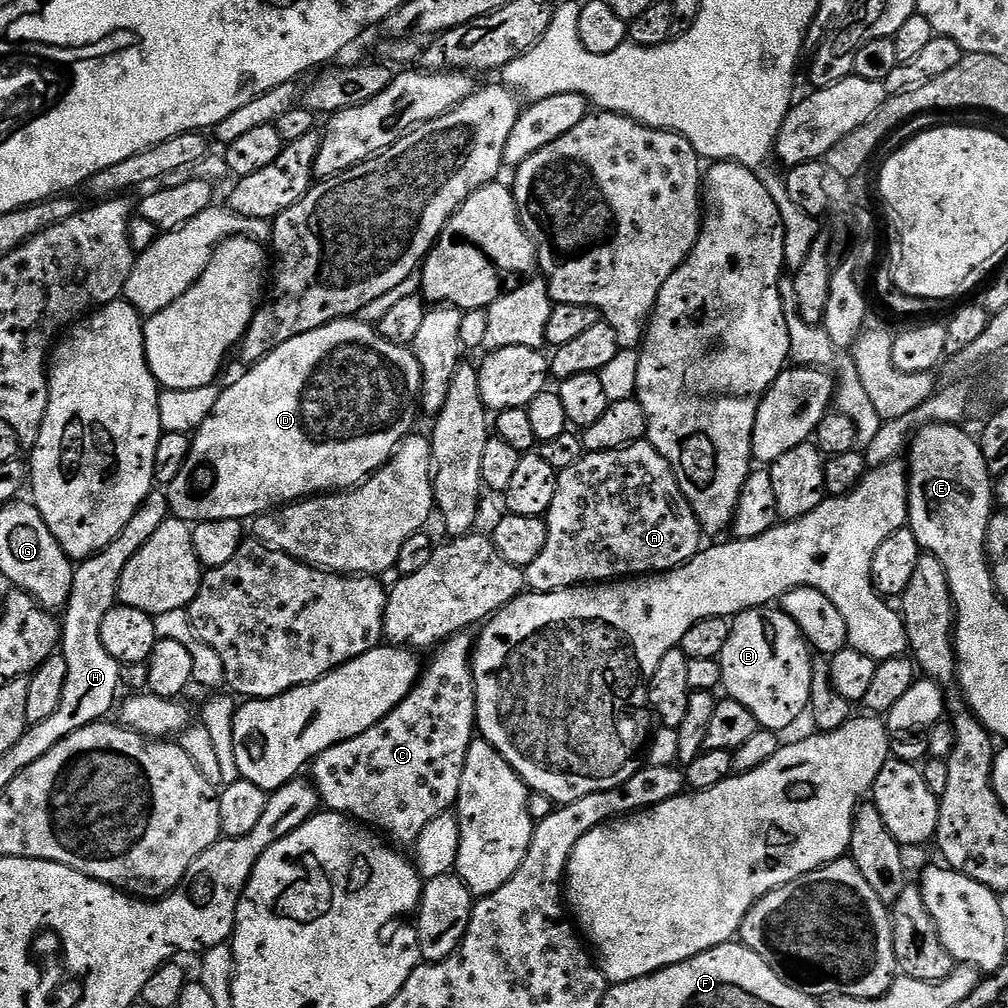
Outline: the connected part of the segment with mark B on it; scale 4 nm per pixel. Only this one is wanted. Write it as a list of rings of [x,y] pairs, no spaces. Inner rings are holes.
[[[776,606],[746,610],[731,621],[731,626],[730,638],[726,638],[726,646],[722,646],[722,654],[718,658],[722,666],[723,691],[728,691],[725,692],[727,699],[742,702],[742,706],[746,706],[750,714],[754,714],[761,729],[783,733],[783,728],[790,727],[800,715],[808,712],[814,659],[810,645],[797,624]]]

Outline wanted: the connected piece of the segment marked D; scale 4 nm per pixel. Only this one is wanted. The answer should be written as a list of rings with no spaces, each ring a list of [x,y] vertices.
[[[349,318],[347,320],[335,320],[326,326],[318,326],[318,330],[310,330],[306,334],[298,334],[298,338],[290,338],[290,342],[282,342],[282,346],[278,346],[270,354],[266,354],[266,358],[262,358],[258,363],[251,365],[228,389],[220,392],[218,402],[214,406],[214,410],[206,418],[206,422],[202,422],[202,426],[197,428],[191,437],[192,445],[190,446],[190,454],[186,458],[186,466],[182,466],[182,470],[178,473],[178,478],[174,478],[174,482],[167,485],[168,507],[171,515],[178,520],[187,520],[189,522],[199,522],[202,520],[239,520],[241,522],[251,521],[260,515],[261,512],[270,512],[273,508],[283,508],[285,504],[293,504],[296,500],[307,500],[310,496],[319,496],[330,492],[343,492],[349,488],[356,488],[361,482],[367,480],[376,471],[386,463],[396,452],[397,446],[408,436],[413,435],[416,424],[416,411],[421,411],[420,391],[423,386],[423,372],[420,369],[418,358],[415,356],[411,347],[403,344],[395,344],[390,342],[381,334],[379,327],[362,322],[358,318]]]

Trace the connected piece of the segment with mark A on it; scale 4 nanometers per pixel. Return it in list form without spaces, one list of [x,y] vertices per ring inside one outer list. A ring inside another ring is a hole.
[[[647,439],[618,450],[585,452],[583,458],[559,472],[558,490],[547,514],[548,533],[542,554],[524,569],[524,582],[534,592],[557,592],[563,588],[591,586],[625,578],[669,572],[693,560],[701,551],[700,523],[678,486],[678,478]]]

